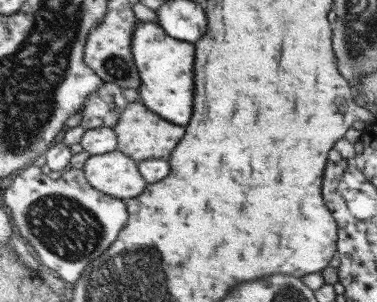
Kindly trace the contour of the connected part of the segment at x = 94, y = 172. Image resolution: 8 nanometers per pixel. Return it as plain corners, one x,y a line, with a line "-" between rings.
120,150
102,155
90,155
84,163
83,169
85,170
87,179
91,181
94,188
126,201
142,195
149,185
149,182
140,172
139,163

